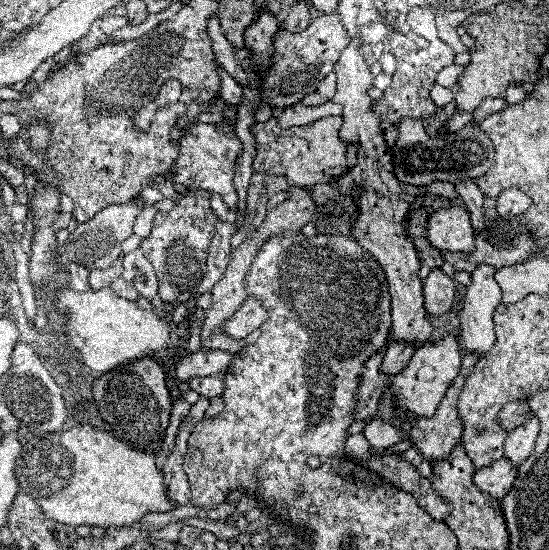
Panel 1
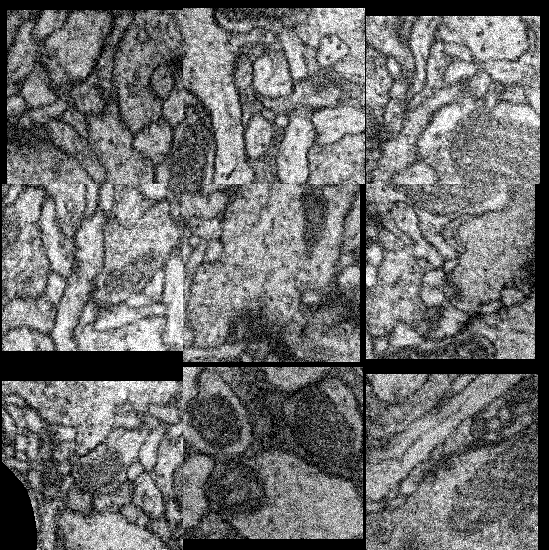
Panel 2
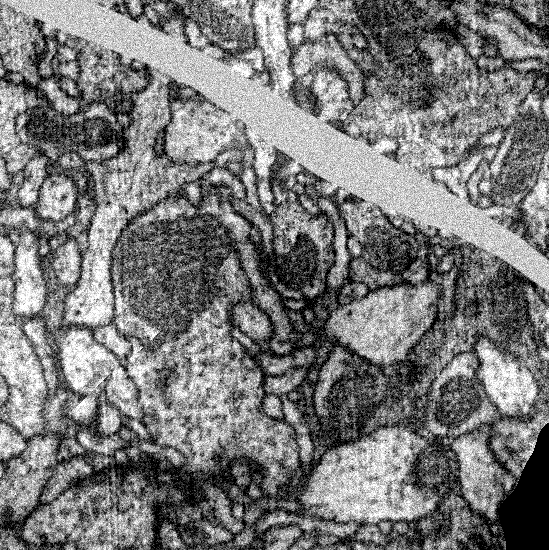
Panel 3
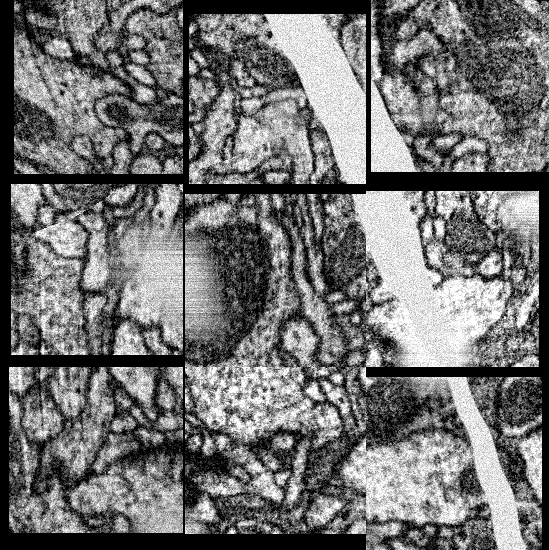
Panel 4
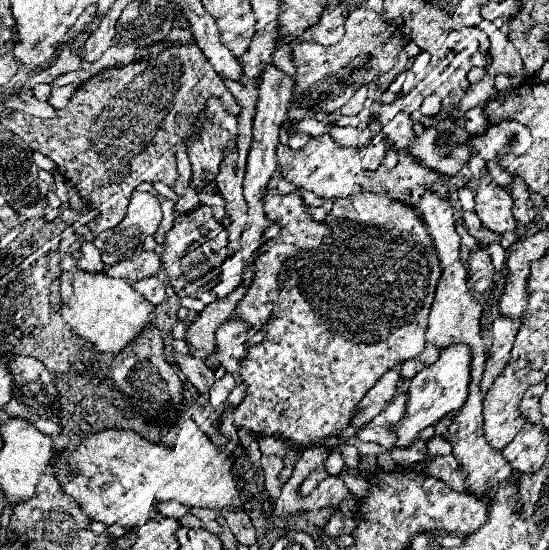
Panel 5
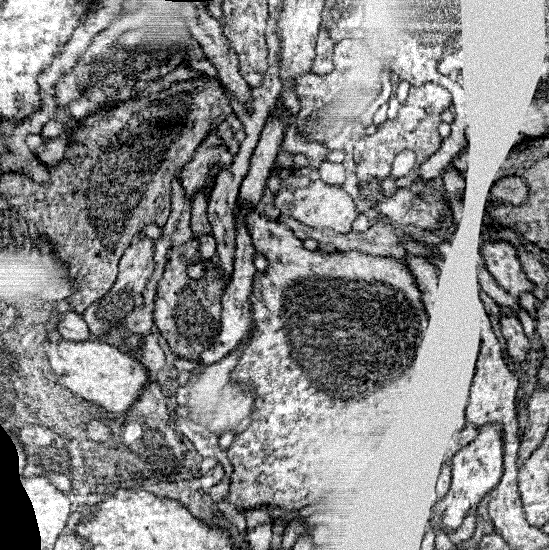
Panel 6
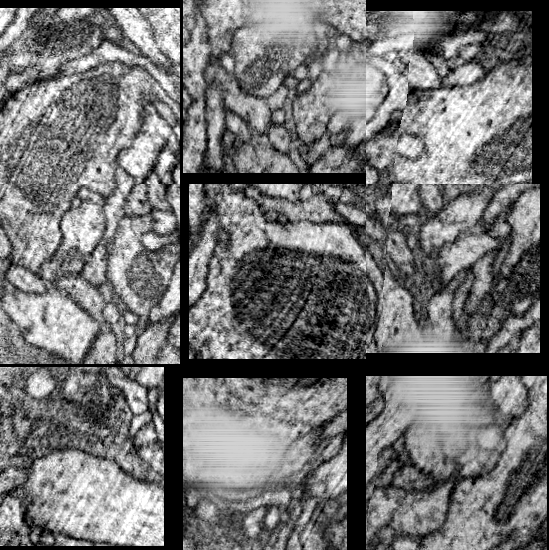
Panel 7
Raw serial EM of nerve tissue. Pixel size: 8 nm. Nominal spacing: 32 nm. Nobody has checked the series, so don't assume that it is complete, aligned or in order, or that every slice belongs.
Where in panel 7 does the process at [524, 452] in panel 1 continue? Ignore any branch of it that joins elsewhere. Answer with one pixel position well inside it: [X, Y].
[510, 398]

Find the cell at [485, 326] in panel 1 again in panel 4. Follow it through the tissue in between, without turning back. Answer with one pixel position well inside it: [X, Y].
[96, 270]

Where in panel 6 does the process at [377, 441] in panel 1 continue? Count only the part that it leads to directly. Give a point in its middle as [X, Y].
[443, 484]

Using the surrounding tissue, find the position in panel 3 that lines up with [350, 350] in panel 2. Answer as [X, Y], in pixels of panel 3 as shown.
[131, 499]

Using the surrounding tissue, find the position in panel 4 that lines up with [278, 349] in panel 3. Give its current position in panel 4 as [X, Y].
[317, 359]

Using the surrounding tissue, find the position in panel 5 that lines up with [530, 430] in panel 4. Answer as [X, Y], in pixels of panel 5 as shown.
[34, 427]

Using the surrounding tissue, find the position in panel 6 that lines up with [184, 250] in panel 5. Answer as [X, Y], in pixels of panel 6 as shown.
[177, 301]

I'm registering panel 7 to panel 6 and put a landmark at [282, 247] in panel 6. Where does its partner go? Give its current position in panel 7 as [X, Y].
[247, 221]

